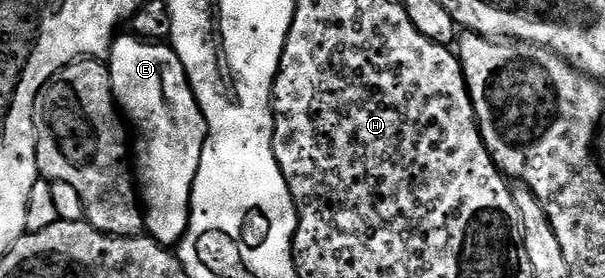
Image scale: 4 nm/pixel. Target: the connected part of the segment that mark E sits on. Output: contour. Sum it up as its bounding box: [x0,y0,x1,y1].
[111,33,207,249]

